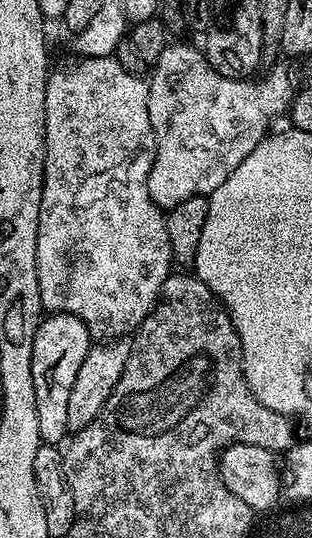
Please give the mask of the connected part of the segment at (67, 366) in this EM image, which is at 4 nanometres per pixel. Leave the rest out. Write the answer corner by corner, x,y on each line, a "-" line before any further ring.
53,313
40,320
33,339
31,370
37,407
37,427
42,444
59,445
68,436
69,394
73,391
73,379
77,379
77,371
81,363
85,363
85,355
92,344
93,338
85,323
73,315

